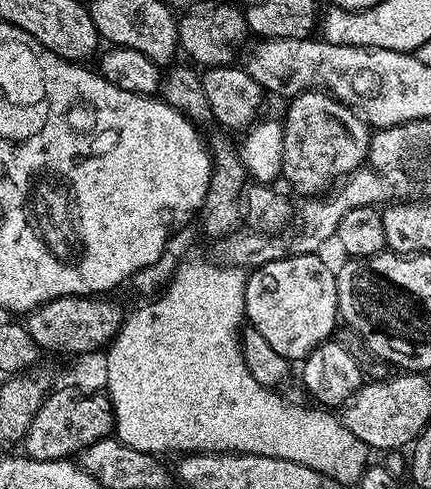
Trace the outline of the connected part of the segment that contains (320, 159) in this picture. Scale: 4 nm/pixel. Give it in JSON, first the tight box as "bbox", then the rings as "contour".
{"bbox":[281,90,371,195],"contour":[[[308,90],[293,98],[285,117],[282,117],[283,149],[281,176],[287,180],[300,195],[323,195],[333,188],[334,182],[361,168],[367,160],[368,147],[371,141],[371,130],[361,120],[359,114],[353,112],[348,105],[342,104],[333,95],[321,90]]]}

